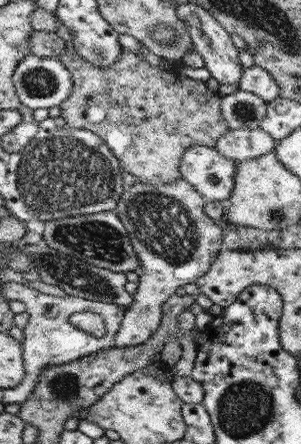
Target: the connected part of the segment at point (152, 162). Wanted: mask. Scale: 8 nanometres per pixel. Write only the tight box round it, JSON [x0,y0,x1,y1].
[56,19,229,186]

